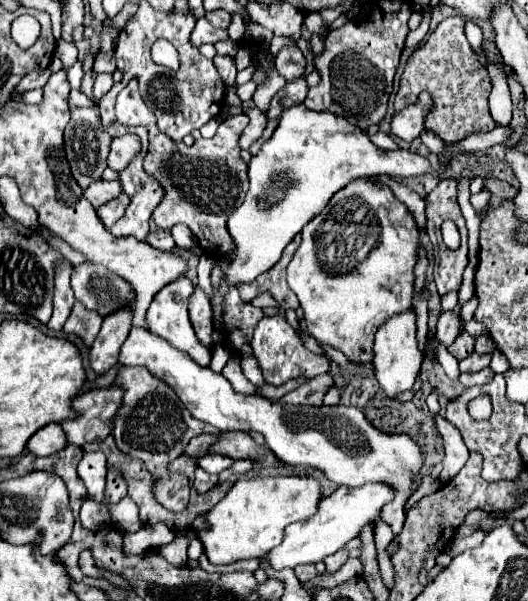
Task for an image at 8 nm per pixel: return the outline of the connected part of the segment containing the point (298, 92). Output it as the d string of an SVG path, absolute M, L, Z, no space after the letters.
M296 79L292 83L286 83L274 97L272 97L272 103L270 103L270 109L268 109L268 127L264 131L264 135L250 147L250 153L256 155L260 151L260 147L266 143L268 137L272 137L274 133L274 127L278 127L280 123L280 115L284 109L292 107L292 105L298 105L298 103L304 103L304 97L308 93L308 85L304 79Z

